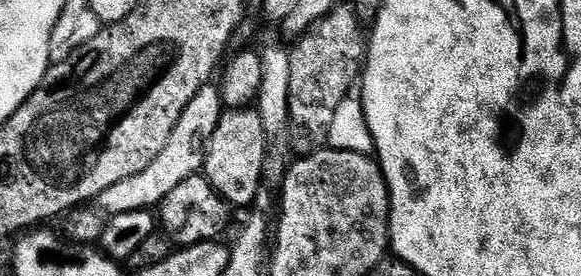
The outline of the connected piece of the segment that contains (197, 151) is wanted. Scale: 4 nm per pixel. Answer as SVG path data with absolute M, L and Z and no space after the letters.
M212 88L200 90L189 101L189 107L181 113L177 126L169 134L169 140L165 143L160 155L153 159L145 169L129 178L119 180L119 184L111 184L101 193L99 206L106 215L122 214L123 212L135 212L160 207L166 196L183 180L194 177L203 166L203 139L217 125L218 118L223 113L223 98Z

